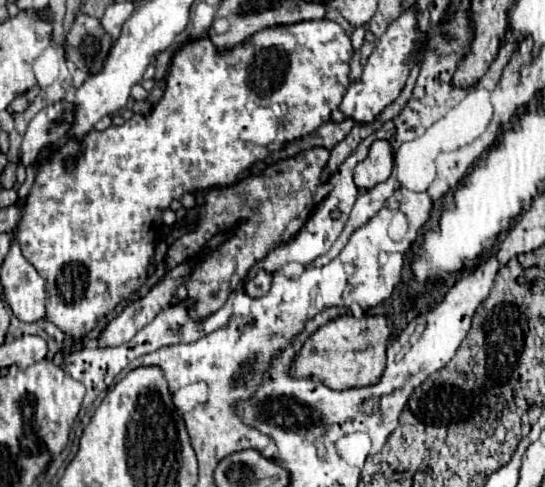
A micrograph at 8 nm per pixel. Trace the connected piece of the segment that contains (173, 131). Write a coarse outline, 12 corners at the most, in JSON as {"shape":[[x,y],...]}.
{"shape":[[328,19],[184,45],[148,115],[42,165],[18,223],[46,321],[90,333],[162,211],[310,135]]}

